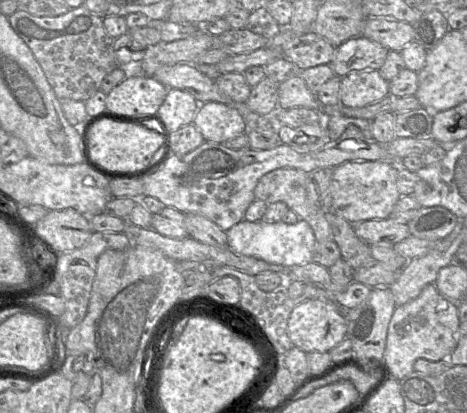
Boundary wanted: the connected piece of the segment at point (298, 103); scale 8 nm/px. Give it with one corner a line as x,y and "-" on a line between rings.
299,75
280,83
278,95
278,109
283,110
295,107
321,109
316,99
316,94
307,87

